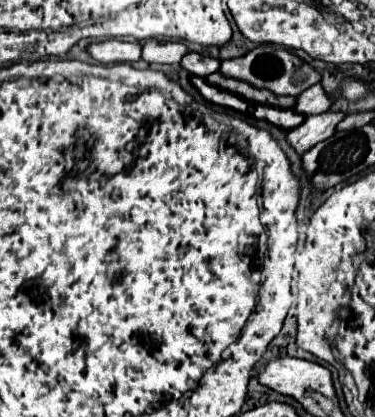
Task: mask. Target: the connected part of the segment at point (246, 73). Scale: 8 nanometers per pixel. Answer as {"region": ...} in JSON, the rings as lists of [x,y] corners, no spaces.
{"region":[[[257,46],[241,58],[223,60],[221,72],[225,76],[245,80],[255,88],[267,88],[267,90],[275,92],[277,96],[283,96],[283,94],[285,96],[299,96],[301,92],[305,92],[313,84],[321,82],[321,74],[311,64],[307,64],[299,56],[295,56],[283,48],[275,48],[275,46]]]}

